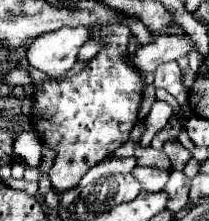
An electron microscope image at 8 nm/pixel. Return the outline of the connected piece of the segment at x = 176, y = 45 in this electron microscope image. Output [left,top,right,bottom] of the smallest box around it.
[133,35,193,73]

